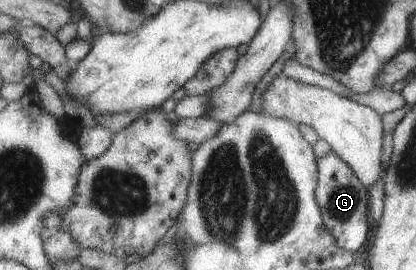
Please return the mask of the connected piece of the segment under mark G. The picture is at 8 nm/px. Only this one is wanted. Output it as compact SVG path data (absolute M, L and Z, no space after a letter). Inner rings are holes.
M331 151L324 157L316 159L317 183L314 191L314 200L318 205L321 221L324 223L326 230L334 237L334 242L338 245L338 248L353 254L361 249L360 247L362 247L366 239L366 233L368 233L368 219L366 219L366 213L370 206L368 203L368 189L362 186L362 183L354 176L350 167Z

